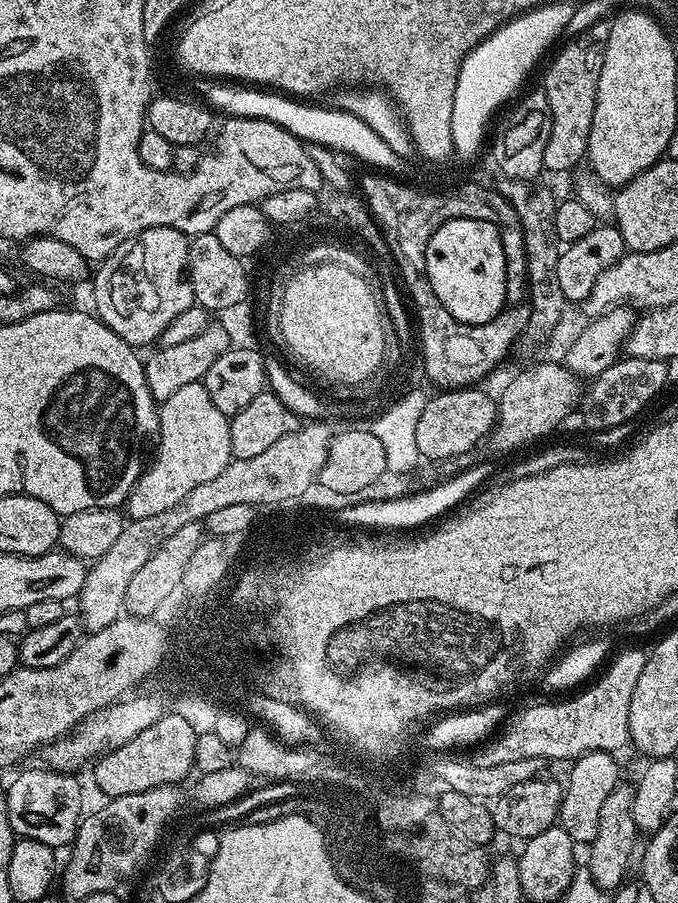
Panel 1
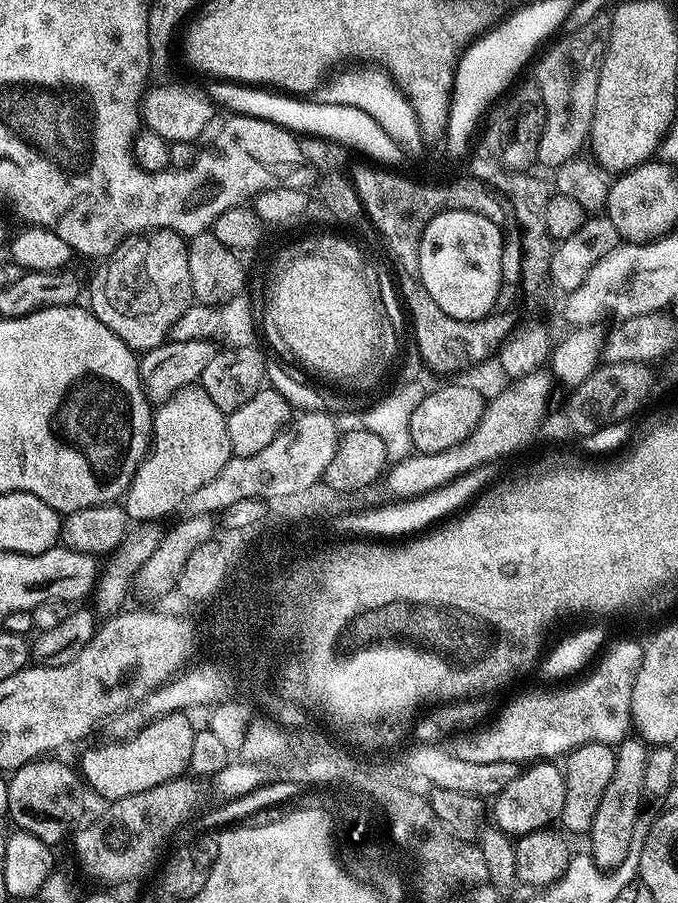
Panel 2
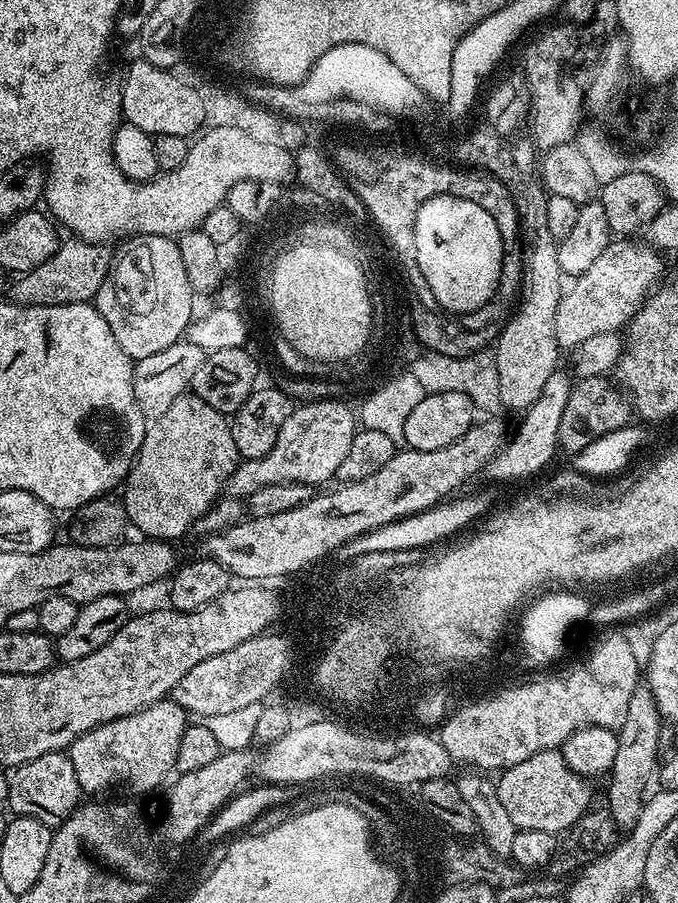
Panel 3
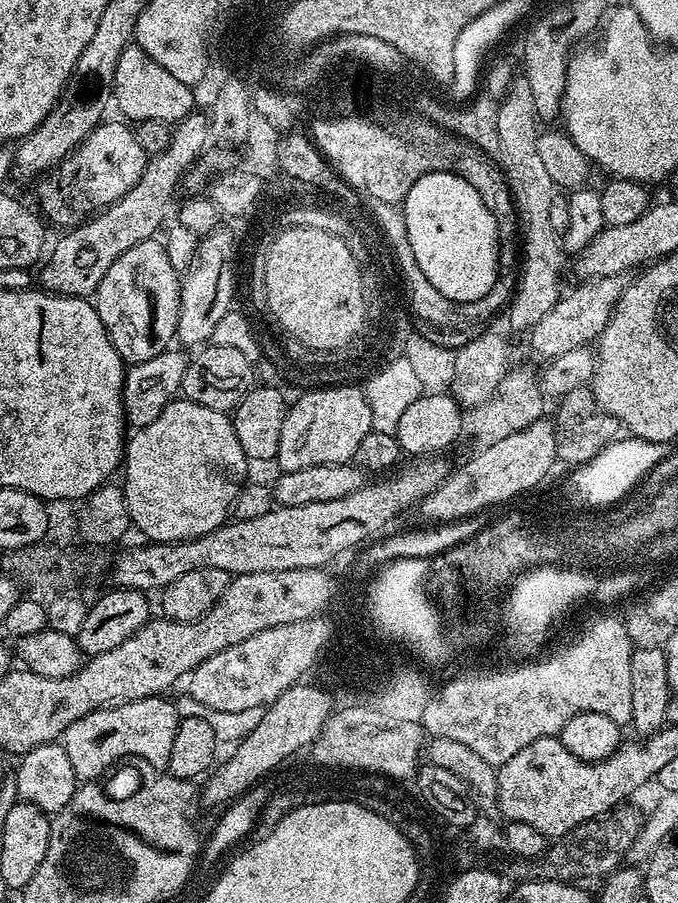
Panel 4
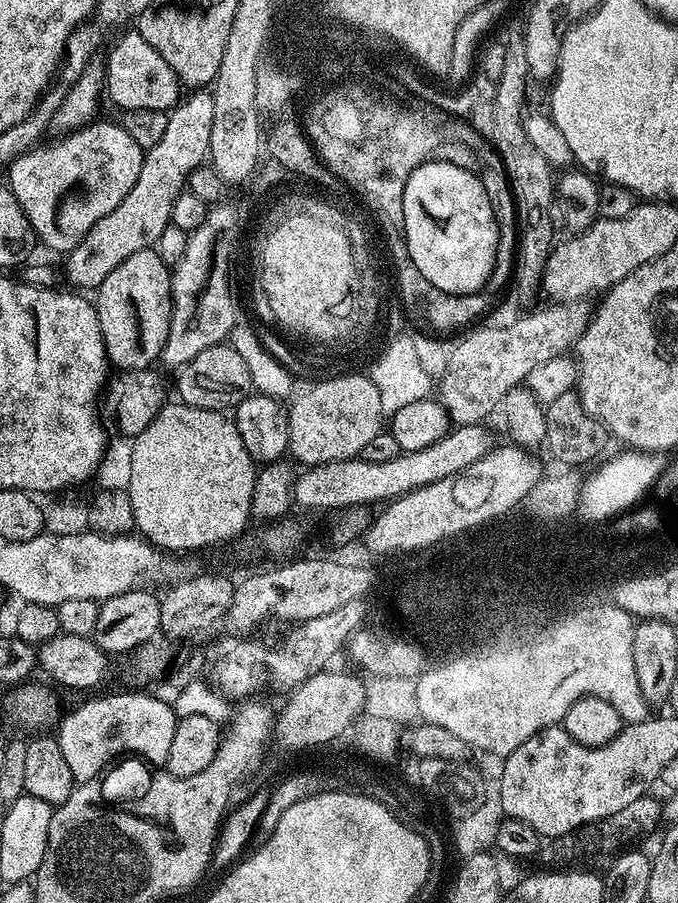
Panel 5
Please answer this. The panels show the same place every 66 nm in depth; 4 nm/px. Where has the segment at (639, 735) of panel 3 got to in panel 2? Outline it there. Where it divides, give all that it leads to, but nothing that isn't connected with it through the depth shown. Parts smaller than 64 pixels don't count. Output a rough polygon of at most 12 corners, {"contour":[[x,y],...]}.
{"contour":[[617,745],[614,777],[588,833],[607,870],[629,853],[646,798],[649,749]]}

